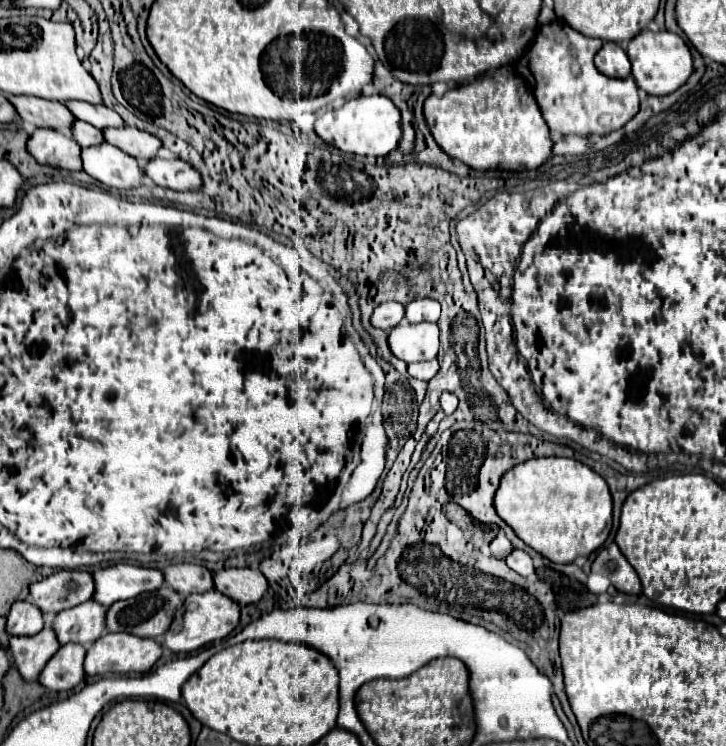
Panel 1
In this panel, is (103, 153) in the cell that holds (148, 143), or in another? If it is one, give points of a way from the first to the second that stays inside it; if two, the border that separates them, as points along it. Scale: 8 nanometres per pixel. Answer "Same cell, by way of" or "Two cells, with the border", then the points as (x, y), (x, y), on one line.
Two cells, with the border (103, 141), (109, 142), (112, 146), (116, 146), (116, 148), (134, 157), (138, 160), (139, 165), (142, 166)

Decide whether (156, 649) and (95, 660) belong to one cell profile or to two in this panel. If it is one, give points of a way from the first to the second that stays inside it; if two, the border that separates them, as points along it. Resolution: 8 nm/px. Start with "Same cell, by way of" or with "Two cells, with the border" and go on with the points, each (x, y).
Same cell, by way of (145, 649), (121, 658)

